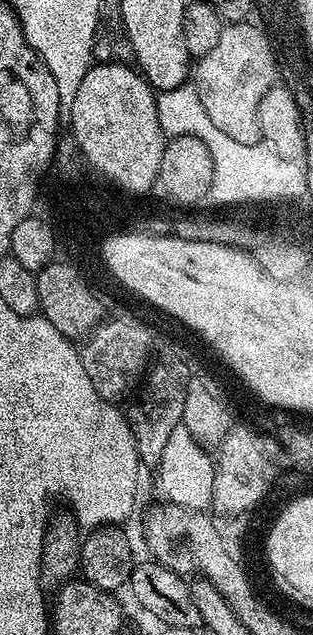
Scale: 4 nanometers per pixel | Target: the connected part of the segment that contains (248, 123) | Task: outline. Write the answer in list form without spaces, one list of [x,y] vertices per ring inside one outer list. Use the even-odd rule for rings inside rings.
[[[253,23],[226,24],[219,35],[219,43],[195,65],[195,88],[211,123],[215,123],[223,135],[248,145],[262,144],[259,103],[263,103],[263,95],[273,88],[278,77],[270,35],[264,28],[256,29]]]

